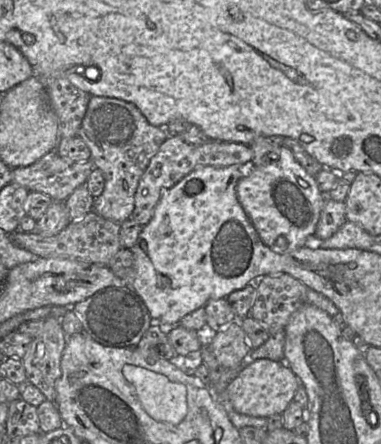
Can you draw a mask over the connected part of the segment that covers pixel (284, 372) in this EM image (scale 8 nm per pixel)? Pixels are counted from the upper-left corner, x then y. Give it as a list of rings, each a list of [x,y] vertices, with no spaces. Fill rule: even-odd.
[[[267,358],[253,361],[231,381],[223,392],[222,402],[236,412],[253,417],[268,418],[282,414],[293,401],[301,383],[285,362]]]

